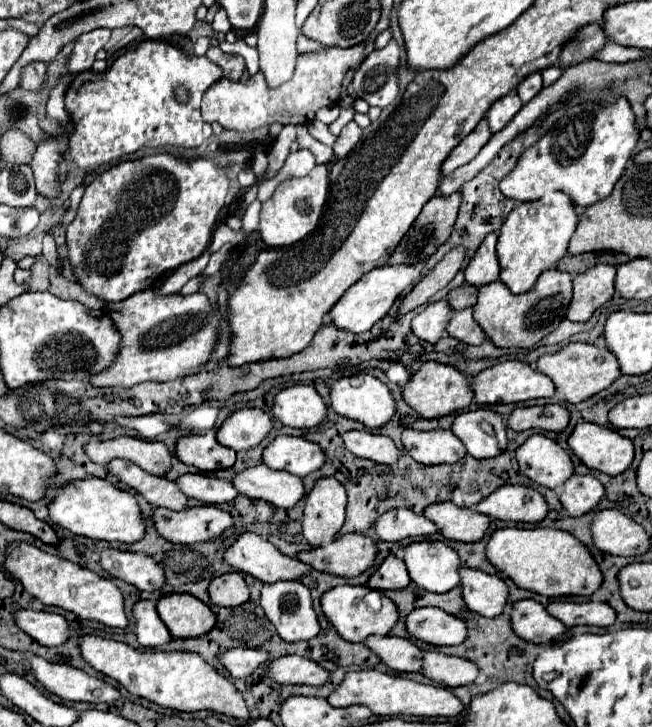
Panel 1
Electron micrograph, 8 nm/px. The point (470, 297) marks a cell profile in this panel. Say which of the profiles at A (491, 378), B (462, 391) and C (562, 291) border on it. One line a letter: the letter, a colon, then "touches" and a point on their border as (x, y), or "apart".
A: apart
B: apart
C: touches (477, 297)

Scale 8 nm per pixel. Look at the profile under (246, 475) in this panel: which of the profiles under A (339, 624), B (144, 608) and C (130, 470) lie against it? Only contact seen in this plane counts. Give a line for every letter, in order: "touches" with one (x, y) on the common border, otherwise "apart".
A: apart
B: apart
C: apart

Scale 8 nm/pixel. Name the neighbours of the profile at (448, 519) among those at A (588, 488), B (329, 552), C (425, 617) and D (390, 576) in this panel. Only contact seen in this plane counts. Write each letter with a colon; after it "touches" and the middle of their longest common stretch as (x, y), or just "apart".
A: apart
B: apart
C: apart
D: apart

